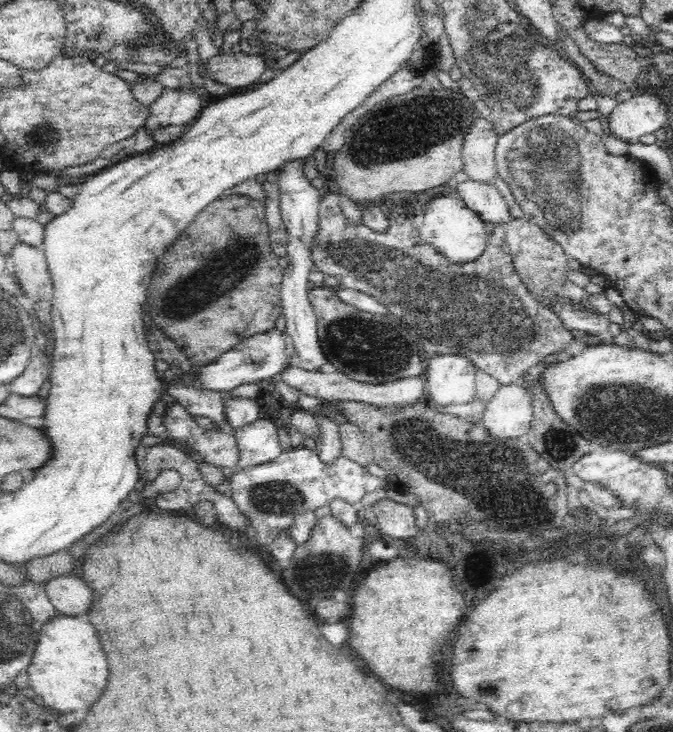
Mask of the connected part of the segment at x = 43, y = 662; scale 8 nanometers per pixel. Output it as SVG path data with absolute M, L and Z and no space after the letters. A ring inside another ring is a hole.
M57 614L40 626L29 665L25 668L29 687L40 696L51 712L72 712L88 708L106 686L106 656L98 644L96 630L88 624L84 614L66 616Z

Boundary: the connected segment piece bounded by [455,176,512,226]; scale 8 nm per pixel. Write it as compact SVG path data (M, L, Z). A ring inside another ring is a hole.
M472 177L455 184L465 206L478 212L480 218L495 226L504 226L512 218L504 193L494 180L478 180Z

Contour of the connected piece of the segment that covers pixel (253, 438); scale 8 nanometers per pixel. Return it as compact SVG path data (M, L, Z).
M257 418L233 432L240 449L240 467L272 460L283 450L272 418Z

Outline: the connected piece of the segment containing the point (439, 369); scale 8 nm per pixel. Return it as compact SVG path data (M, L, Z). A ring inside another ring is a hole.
M433 356L426 365L426 395L442 406L472 402L476 396L477 368L462 356Z

